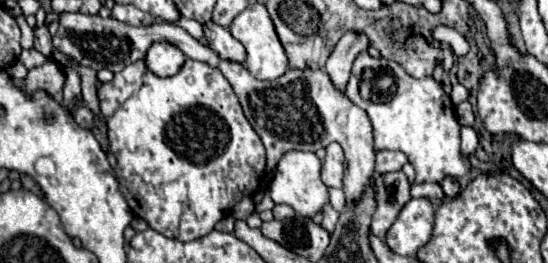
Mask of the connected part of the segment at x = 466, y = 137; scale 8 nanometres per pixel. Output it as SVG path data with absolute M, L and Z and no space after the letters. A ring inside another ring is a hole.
M461 127L461 151L464 155L473 154L479 144L477 132L472 127Z

